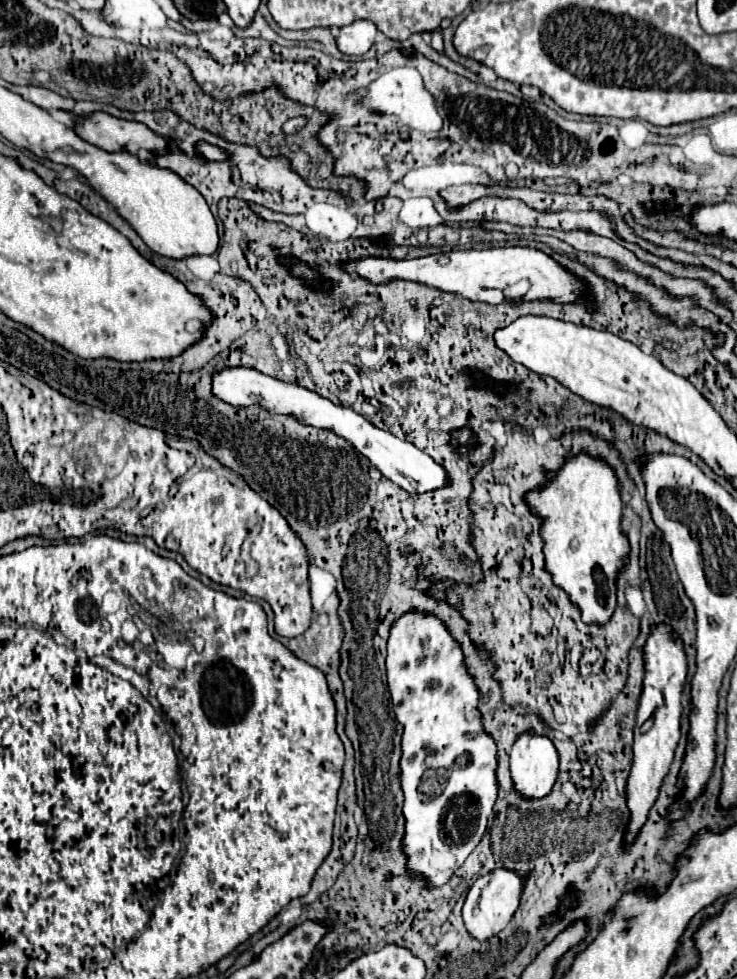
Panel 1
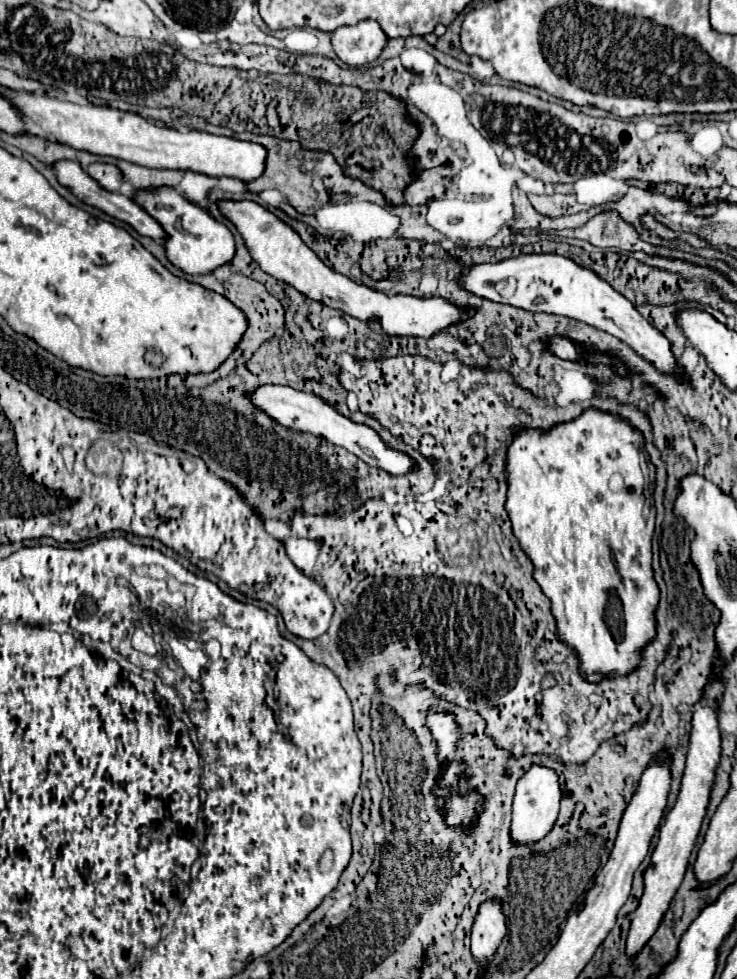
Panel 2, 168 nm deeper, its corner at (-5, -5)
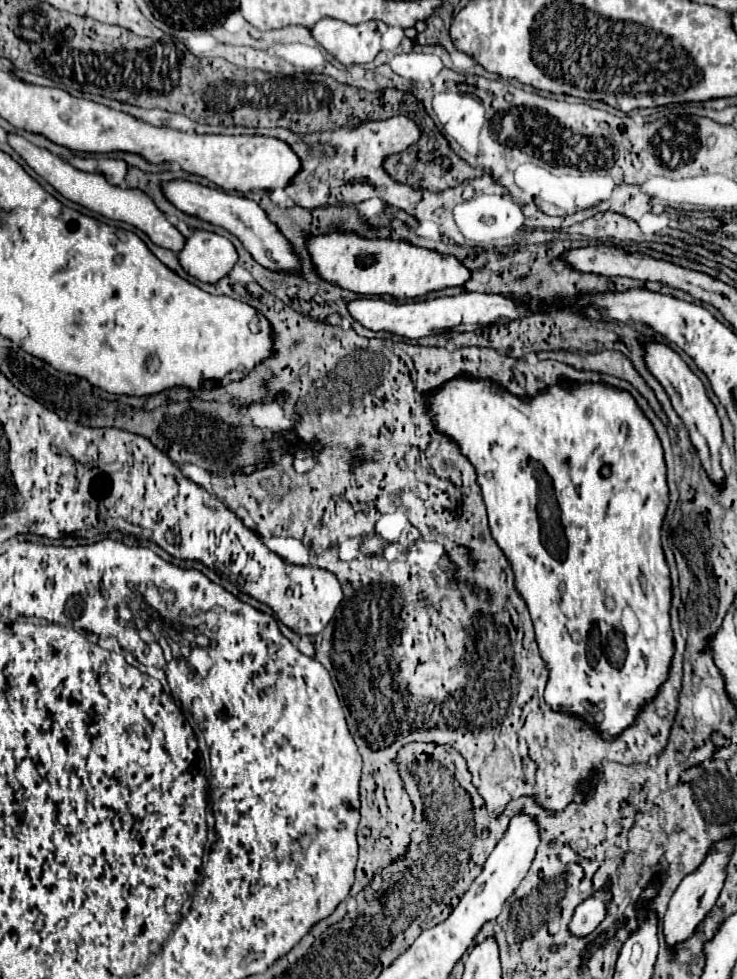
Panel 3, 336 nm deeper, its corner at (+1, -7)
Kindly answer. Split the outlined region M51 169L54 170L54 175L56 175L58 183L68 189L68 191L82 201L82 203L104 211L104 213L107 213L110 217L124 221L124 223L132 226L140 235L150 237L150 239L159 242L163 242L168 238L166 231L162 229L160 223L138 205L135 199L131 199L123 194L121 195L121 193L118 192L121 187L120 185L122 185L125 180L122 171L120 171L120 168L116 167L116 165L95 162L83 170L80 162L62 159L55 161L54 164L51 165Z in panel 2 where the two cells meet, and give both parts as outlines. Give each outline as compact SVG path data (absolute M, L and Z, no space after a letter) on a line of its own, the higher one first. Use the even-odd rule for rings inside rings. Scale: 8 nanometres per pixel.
M62 159L55 161L54 164L51 165L51 169L54 170L54 175L56 175L58 183L60 183L62 187L68 189L68 191L82 201L82 203L86 203L86 205L104 211L104 213L107 213L110 217L115 217L120 221L124 221L124 223L132 226L132 228L134 228L140 235L150 237L150 239L159 242L163 242L168 238L166 231L162 229L160 223L158 223L154 217L150 216L145 209L138 205L135 199L131 199L123 194L121 195L119 192L112 192L104 189L104 186L101 186L99 182L96 182L93 177L90 177L90 175L83 170L80 162Z
M95 162L88 165L85 172L107 191L118 192L120 185L125 182L122 171L114 164Z

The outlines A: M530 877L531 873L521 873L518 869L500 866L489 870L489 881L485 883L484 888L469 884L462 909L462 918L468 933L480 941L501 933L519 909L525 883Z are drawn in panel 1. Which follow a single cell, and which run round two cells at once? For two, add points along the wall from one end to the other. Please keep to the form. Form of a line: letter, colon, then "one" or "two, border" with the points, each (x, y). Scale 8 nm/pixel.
A: one

